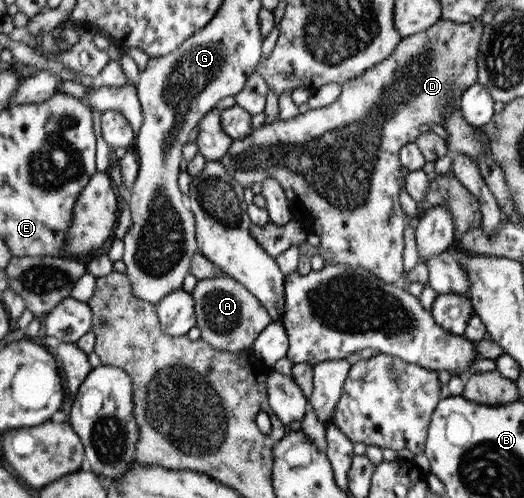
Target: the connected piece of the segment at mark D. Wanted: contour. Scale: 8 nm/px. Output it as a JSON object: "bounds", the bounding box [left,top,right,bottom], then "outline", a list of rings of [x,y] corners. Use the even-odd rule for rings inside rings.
{"bounds":[219,19,483,283],"outline":[[[440,19],[433,23],[425,31],[402,38],[396,48],[386,57],[381,63],[366,69],[361,75],[350,79],[341,85],[341,92],[338,98],[330,105],[324,108],[309,110],[303,115],[296,115],[294,119],[286,121],[277,121],[270,124],[264,124],[259,128],[253,129],[246,137],[239,140],[232,140],[230,147],[226,153],[219,159],[222,167],[226,170],[228,176],[234,179],[242,186],[242,188],[249,188],[253,183],[264,182],[266,178],[272,178],[280,184],[280,188],[284,192],[289,206],[289,212],[292,219],[303,224],[309,232],[318,237],[320,242],[320,255],[323,259],[324,265],[351,265],[351,267],[359,267],[384,283],[398,283],[400,277],[403,275],[403,229],[405,226],[405,215],[398,203],[398,193],[400,188],[405,186],[405,178],[400,175],[399,171],[401,165],[397,158],[399,147],[405,143],[413,142],[419,135],[418,127],[427,123],[437,123],[441,125],[444,120],[444,113],[450,107],[456,107],[463,91],[470,85],[476,84],[476,77],[478,77],[478,51],[480,51],[480,35],[482,35],[483,24],[479,19],[469,21],[468,23],[454,23],[446,19]]]}

